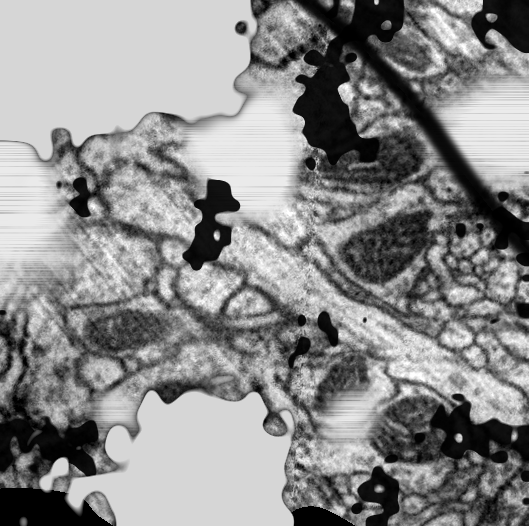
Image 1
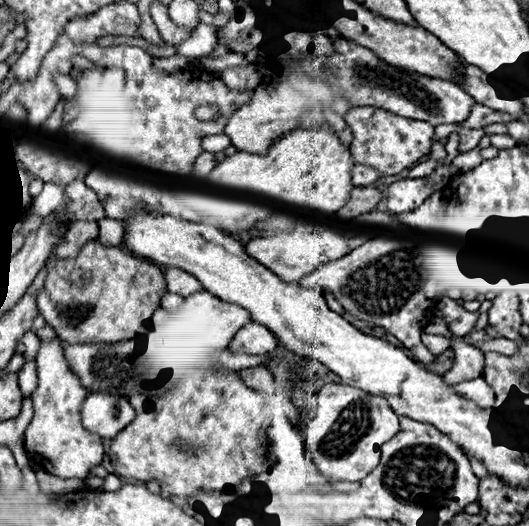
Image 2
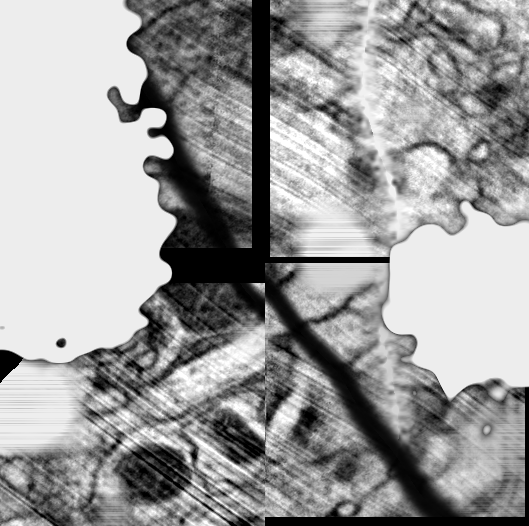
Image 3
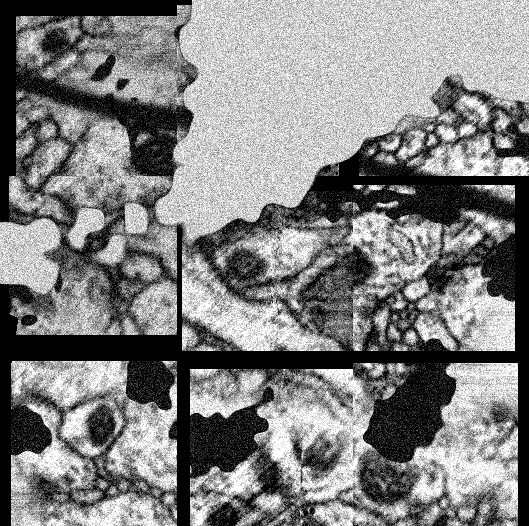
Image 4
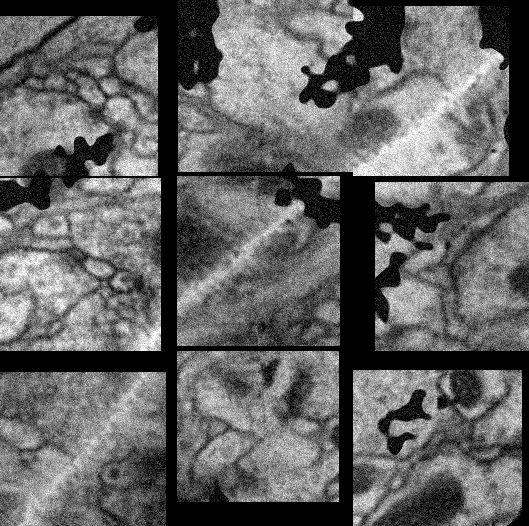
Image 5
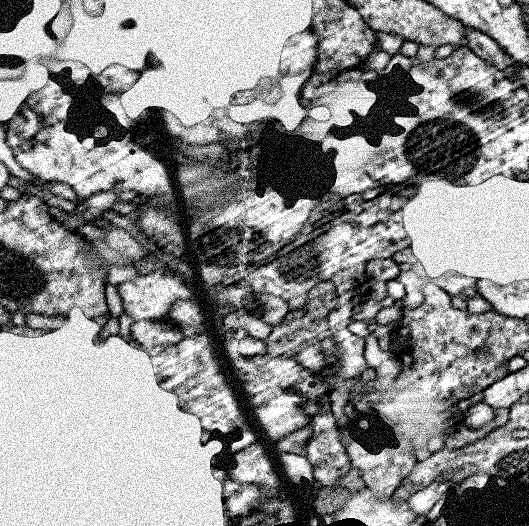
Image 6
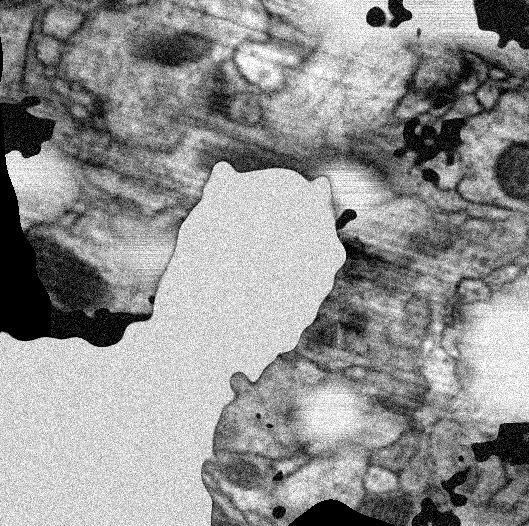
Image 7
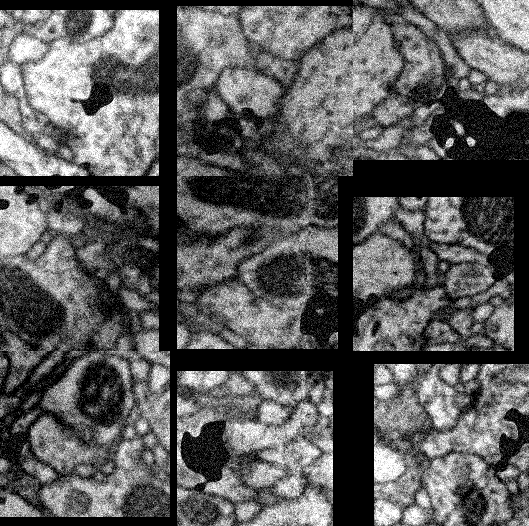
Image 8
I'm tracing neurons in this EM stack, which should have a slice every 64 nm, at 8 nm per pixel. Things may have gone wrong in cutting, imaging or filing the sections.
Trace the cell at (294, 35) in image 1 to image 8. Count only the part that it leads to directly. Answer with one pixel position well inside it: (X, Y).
(250, 92)

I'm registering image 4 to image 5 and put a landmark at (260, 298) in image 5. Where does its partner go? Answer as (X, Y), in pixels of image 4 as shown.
(270, 332)

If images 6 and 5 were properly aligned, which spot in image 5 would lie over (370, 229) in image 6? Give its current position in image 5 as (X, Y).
(132, 239)

